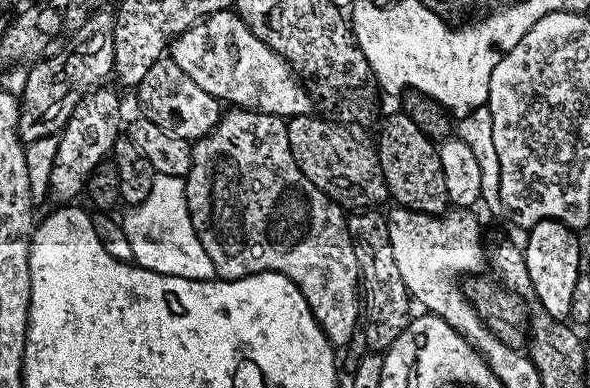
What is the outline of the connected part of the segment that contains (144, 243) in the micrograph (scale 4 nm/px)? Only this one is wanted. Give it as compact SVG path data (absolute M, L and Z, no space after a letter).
M165 174L157 176L150 188L150 196L131 207L127 213L122 218L122 225L126 240L130 240L135 265L150 272L162 272L166 276L182 276L186 280L206 282L217 277L210 256L206 256L206 248L202 248L202 240L198 240L194 232L184 195L183 178L171 178Z

